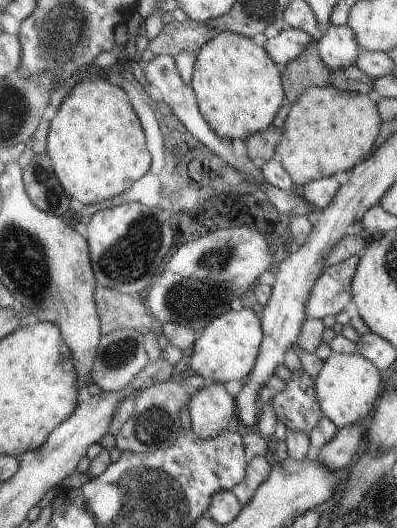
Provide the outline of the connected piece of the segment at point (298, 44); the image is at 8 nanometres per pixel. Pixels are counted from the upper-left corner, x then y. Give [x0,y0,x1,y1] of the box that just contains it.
[263,28,313,68]

